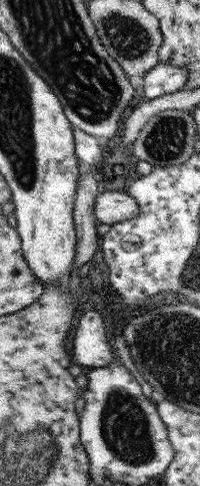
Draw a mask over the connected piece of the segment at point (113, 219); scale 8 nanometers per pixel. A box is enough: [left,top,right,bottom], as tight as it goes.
[94,191,140,225]

